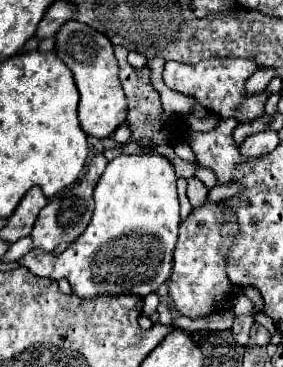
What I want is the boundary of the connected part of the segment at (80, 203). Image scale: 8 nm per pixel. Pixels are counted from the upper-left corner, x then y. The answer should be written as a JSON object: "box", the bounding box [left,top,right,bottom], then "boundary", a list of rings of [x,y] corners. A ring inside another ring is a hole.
{"box":[32,153,106,251],"boundary":[[[102,153],[94,155],[90,165],[88,165],[88,171],[86,175],[72,187],[60,191],[56,197],[52,197],[48,201],[48,205],[40,211],[40,217],[32,229],[32,241],[34,241],[34,247],[42,247],[44,251],[54,251],[60,243],[72,243],[76,237],[80,237],[84,233],[84,229],[88,227],[90,223],[90,217],[92,217],[92,211],[94,211],[94,201],[92,201],[92,189],[98,181],[98,177],[102,175],[104,167],[106,167],[106,157]]]}

